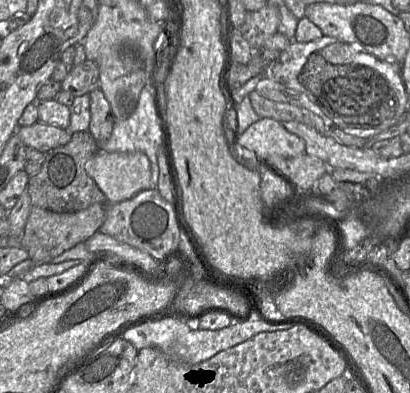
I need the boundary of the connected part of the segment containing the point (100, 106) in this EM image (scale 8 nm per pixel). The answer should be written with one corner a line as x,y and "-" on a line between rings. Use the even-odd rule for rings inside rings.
100,88
90,93
90,113
88,131
98,144
106,143
111,137
116,120
110,104

